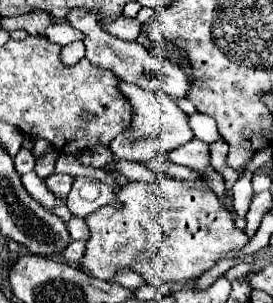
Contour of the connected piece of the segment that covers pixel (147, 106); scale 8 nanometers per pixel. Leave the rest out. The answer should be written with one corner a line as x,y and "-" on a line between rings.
120,82
120,90
130,100
136,116
132,116
132,130
116,136
110,144
110,150
116,156
116,160
124,158
124,160
148,162
162,152
176,150
194,140
194,132
190,128
190,116
182,112
170,96
164,96
164,92
146,92
140,86
128,82

